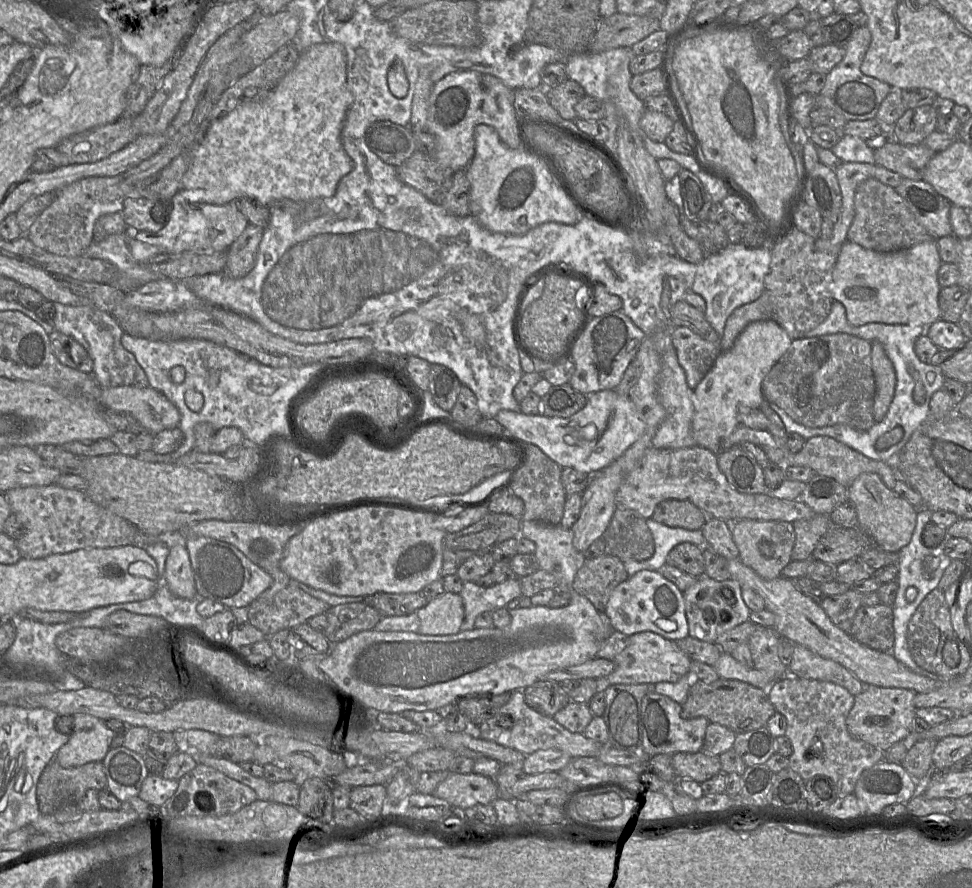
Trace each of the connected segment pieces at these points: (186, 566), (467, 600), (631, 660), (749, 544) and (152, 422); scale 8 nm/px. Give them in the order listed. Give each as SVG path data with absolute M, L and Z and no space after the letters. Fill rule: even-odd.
M171 540L164 576L173 595L184 599L198 597L194 573L183 541Z
M514 578L491 587L481 587L475 582L465 582L459 593L463 599L465 618L461 630L475 628L475 619L483 612L493 612L522 597L520 579Z
M640 632L628 636L624 650L613 660L615 668L604 679L598 679L601 690L614 684L642 684L659 682L675 683L689 674L692 660L677 646L675 641L668 640L653 632Z
M739 520L731 523L732 538L739 550L739 559L760 577L775 579L782 577L783 568L792 561L795 544L794 525L785 521ZM764 543L771 546L771 554L766 556L761 551Z
M119 386L103 388L101 405L133 417L153 435L178 427L180 412L164 394L148 387Z

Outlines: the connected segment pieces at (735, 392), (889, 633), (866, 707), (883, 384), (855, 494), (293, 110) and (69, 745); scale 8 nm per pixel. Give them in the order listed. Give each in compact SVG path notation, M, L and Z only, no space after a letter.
M773 319L748 324L736 338L731 349L722 351L713 367L693 393L694 418L692 437L696 445L718 455L723 442L738 427L738 408L746 406L759 409L765 398L762 381L773 365L788 350L792 339Z
M861 606L854 616L850 635L872 649L892 653L895 642L892 606Z
M865 685L863 691L855 696L855 703L848 714L849 733L884 752L898 741L911 740L917 709L914 704L915 695L909 689Z
M873 341L871 344L872 369L876 383L874 421L877 423L887 414L895 394L897 380L894 366L882 344L878 341Z
M874 473L860 474L849 486L849 501L854 505L858 527L867 534L879 548L898 553L909 544L916 526L918 509L906 499L888 488L882 478Z
M336 42L315 44L300 53L295 67L277 84L277 86L263 98L253 98L241 102L235 109L223 117L213 121L208 126L204 136L192 148L192 158L182 179L182 190L189 191L189 201L224 205L233 203L239 198L246 197L266 206L283 200L296 202L312 202L332 197L340 180L349 174L354 167L353 161L343 148L341 131L346 113L353 102L353 95L347 85L347 57L343 45Z
M77 713L74 717L74 729L69 740L56 753L55 759L63 768L74 768L89 762L102 762L110 750L110 743L118 733L105 725L105 721L89 714Z

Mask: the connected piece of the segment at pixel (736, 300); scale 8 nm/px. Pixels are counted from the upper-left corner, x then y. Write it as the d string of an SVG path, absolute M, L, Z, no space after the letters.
M730 243L723 250L706 255L697 265L692 290L705 300L705 318L720 338L732 312L742 305L755 301L764 292L764 278L769 272L770 262L771 248L765 244L759 248L747 248L742 243Z

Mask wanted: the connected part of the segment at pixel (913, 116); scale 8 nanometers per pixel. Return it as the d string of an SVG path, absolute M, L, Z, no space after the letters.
M931 105L907 109L894 124L896 142L902 145L921 144L936 130L937 113Z

